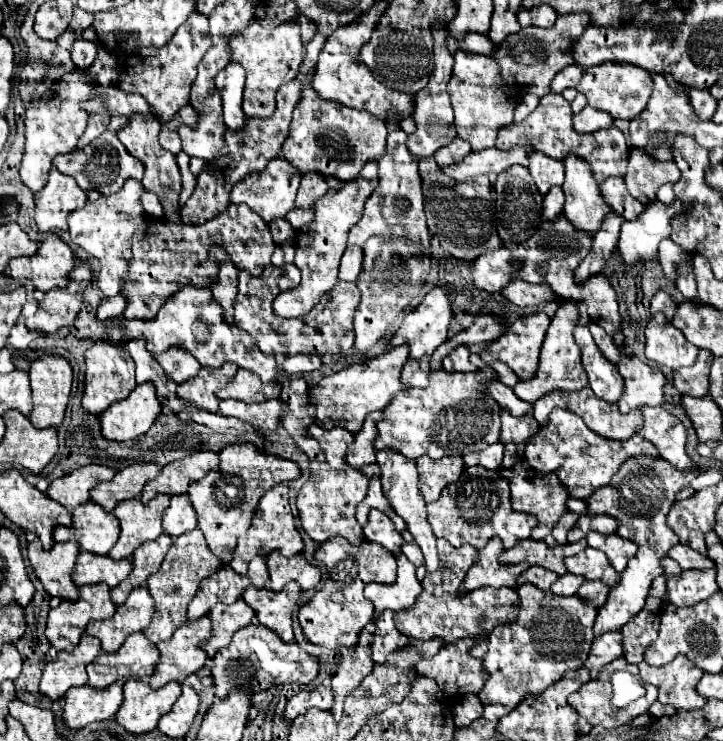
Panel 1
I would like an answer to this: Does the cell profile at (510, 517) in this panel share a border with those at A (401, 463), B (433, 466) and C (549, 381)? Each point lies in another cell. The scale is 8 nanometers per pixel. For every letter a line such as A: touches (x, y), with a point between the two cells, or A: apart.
A: touches (429, 522)
B: touches (447, 486)
C: apart

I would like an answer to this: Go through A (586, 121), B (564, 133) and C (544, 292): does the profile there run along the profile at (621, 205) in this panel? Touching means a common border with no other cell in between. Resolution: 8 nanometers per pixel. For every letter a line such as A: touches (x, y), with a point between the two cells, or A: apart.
A: apart
B: touches (610, 176)
C: apart

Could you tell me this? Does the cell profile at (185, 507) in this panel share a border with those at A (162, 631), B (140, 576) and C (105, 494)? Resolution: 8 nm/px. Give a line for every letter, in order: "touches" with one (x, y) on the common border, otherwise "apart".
A: touches (185, 532)
B: touches (168, 534)
C: apart

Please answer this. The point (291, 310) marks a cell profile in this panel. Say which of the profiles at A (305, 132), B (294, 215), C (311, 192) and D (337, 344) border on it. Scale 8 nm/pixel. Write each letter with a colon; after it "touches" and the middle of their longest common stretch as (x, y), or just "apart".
A: touches (359, 171)
B: touches (309, 222)
C: touches (321, 197)
D: touches (291, 287)

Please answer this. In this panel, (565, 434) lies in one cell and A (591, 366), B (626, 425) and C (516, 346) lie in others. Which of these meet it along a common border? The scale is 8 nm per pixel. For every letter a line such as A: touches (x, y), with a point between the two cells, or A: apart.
A: apart
B: touches (591, 428)
C: apart

